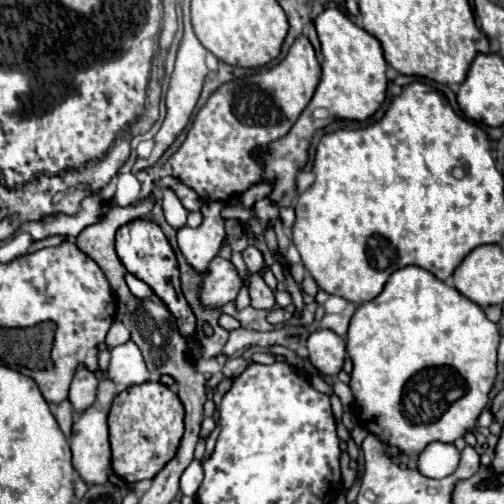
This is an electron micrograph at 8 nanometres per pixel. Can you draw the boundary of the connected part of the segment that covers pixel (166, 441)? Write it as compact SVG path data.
M143 382L119 392L109 412L111 466L115 474L135 484L157 476L157 472L175 456L183 436L183 404L175 392L161 382Z

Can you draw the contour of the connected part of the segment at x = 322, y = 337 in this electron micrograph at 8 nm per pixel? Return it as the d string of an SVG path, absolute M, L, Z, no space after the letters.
M315 330L307 338L307 350L309 350L309 360L319 372L327 376L337 376L341 372L347 350L345 350L345 340L335 332Z

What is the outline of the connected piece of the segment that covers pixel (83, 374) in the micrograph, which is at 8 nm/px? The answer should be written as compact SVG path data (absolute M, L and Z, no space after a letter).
M77 368L71 388L69 388L69 402L77 412L85 410L87 406L95 404L97 398L97 376L89 368Z

